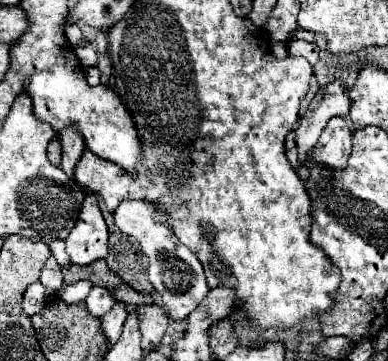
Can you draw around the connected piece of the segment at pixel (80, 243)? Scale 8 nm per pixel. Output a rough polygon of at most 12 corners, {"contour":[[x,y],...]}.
{"contour":[[94,194],[66,238],[72,264],[108,256],[108,228]]}

